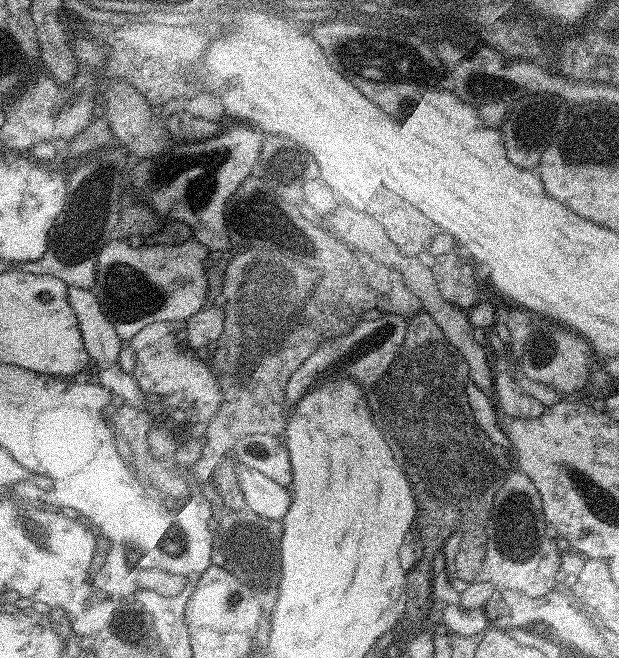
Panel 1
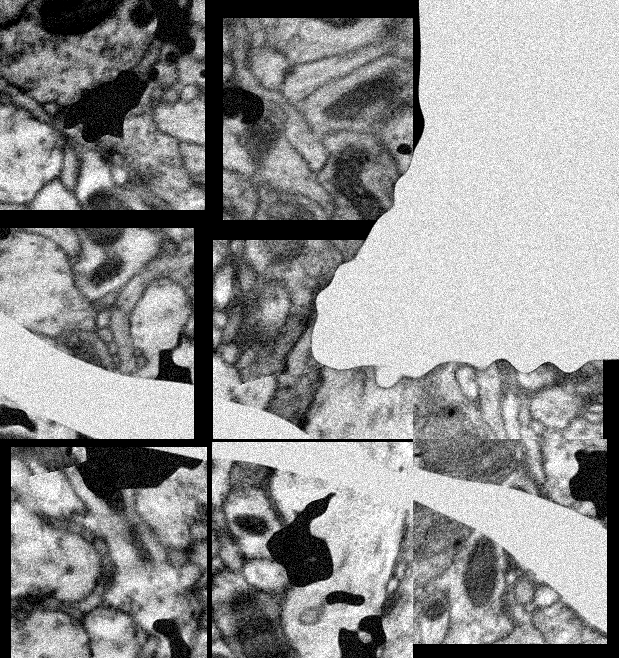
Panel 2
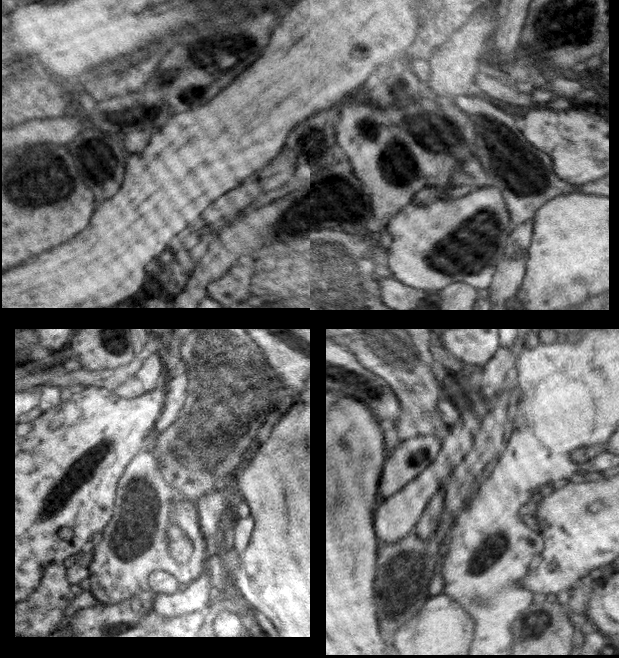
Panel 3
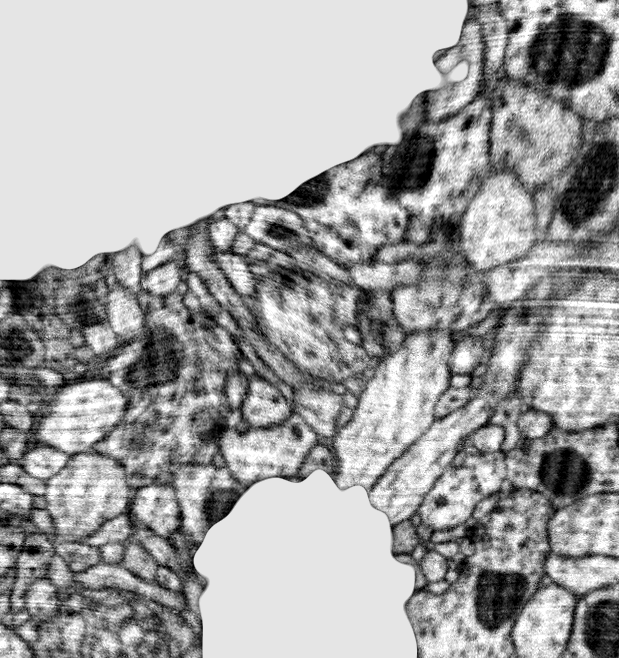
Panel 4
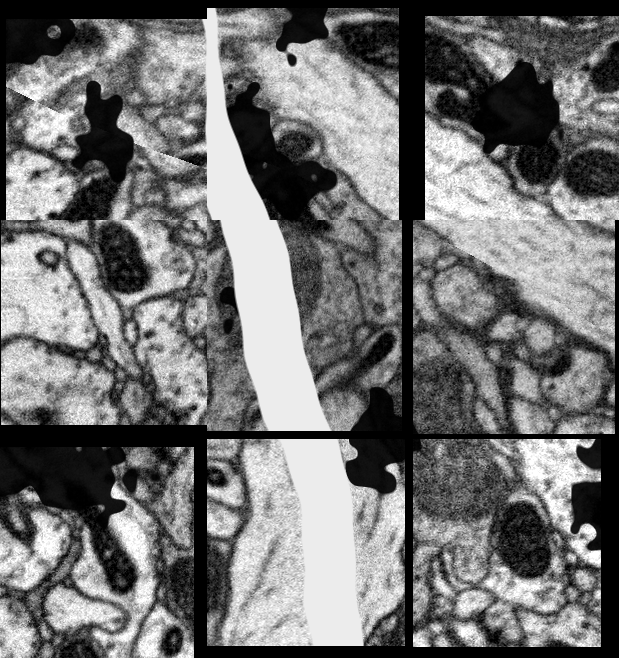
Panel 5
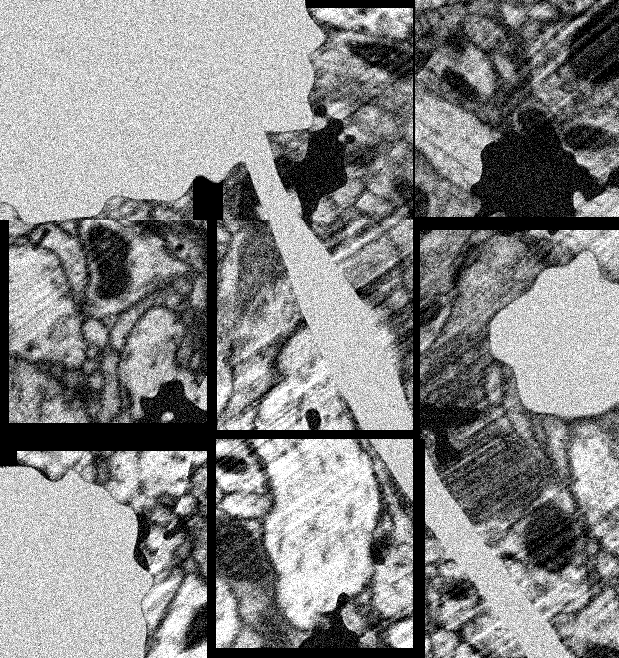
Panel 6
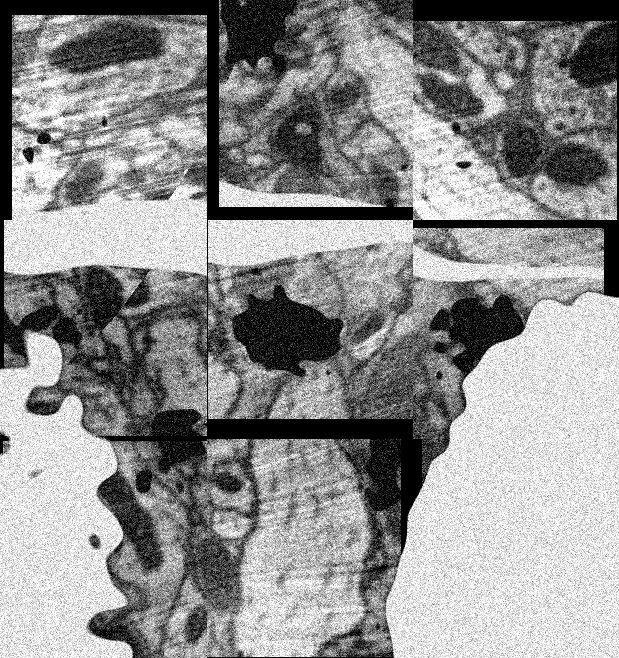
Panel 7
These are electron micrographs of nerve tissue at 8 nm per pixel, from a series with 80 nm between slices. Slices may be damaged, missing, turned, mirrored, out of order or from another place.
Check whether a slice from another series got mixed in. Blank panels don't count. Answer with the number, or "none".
4

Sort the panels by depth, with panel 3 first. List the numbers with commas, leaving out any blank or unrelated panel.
3, 1, 5, 7, 6, 2

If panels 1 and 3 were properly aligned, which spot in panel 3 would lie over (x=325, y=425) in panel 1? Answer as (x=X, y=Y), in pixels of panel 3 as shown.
(x=347, y=427)

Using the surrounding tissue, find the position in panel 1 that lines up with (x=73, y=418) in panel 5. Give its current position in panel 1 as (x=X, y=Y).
(x=62, y=442)

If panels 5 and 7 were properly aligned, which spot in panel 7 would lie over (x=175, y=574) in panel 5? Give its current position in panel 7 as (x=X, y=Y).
(x=202, y=553)

